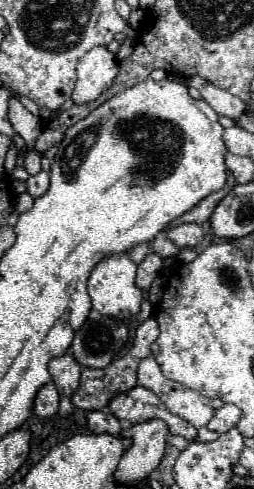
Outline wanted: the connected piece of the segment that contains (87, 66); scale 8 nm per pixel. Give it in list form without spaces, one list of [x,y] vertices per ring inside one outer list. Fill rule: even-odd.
[[[94,47],[78,61],[76,73],[78,81],[72,91],[72,101],[74,105],[90,103],[98,99],[118,75],[116,55],[112,55],[106,47]]]

